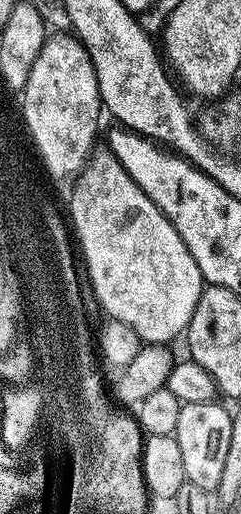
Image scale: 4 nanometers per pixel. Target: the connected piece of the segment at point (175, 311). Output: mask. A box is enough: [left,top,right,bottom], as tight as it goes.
[68,149,204,344]

